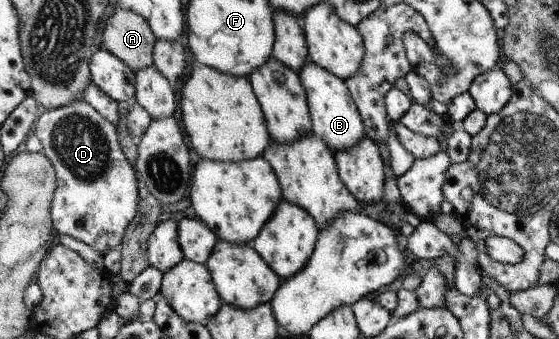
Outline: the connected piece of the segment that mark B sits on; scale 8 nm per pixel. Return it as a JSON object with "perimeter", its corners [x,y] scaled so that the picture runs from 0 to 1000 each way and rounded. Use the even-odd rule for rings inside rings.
{"perimeter":[[[558,177],[547,180],[537,209],[537,230],[549,274],[558,386],[596,445],[612,445],[631,437],[633,425],[644,425],[655,404],[655,381],[619,239],[565,192]]]}

